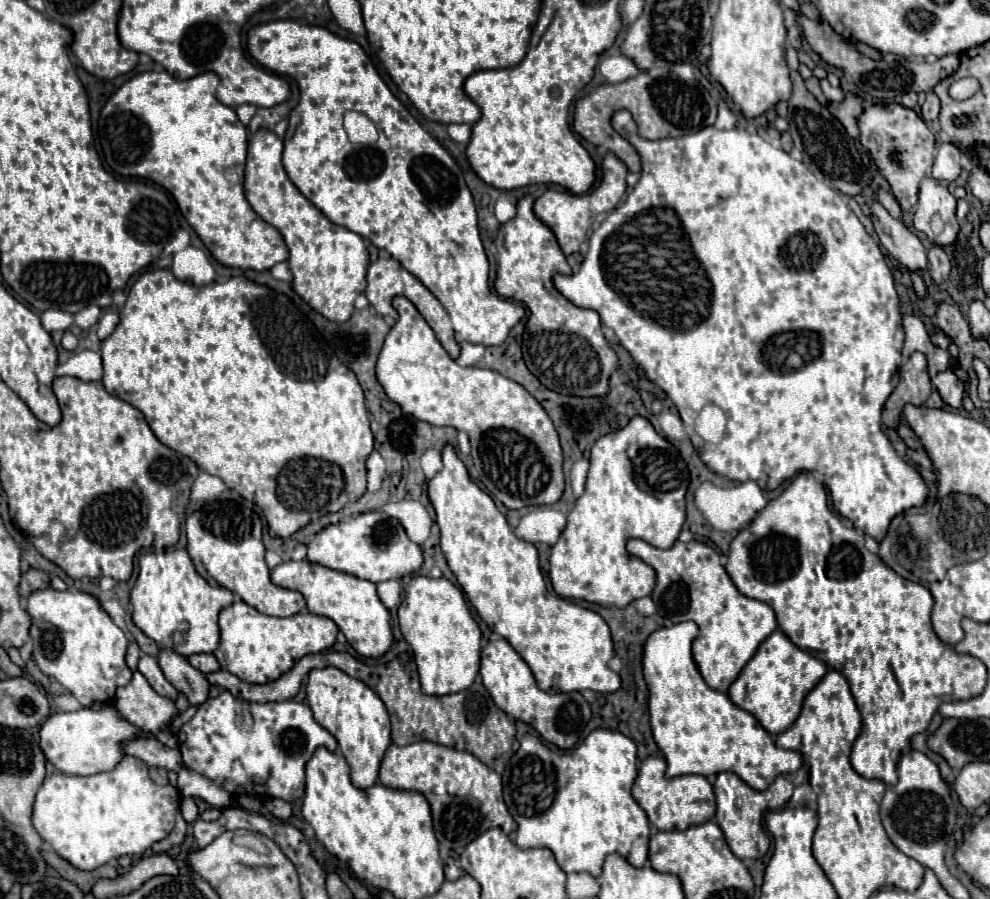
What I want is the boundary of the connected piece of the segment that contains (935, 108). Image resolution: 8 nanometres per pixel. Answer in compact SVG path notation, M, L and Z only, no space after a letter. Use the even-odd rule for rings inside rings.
M928 91L928 93L926 93L926 101L924 101L924 105L922 105L922 119L924 119L926 123L936 121L936 119L938 119L938 113L940 113L940 101L936 99L934 91Z

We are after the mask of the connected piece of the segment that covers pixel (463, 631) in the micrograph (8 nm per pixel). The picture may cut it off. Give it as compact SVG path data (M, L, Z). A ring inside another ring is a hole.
M414 575L404 587L404 601L398 607L398 625L414 651L422 691L426 695L450 695L470 687L480 665L480 627L472 619L464 595L448 579Z

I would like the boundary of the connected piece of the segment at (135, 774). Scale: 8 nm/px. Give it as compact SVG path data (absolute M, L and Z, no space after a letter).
M124 755L122 761L106 773L96 773L90 777L54 773L48 779L44 779L42 787L36 793L32 825L62 859L66 859L76 869L92 871L108 863L110 859L118 859L122 855L140 857L152 843L162 841L174 829L178 809L180 793L176 793L176 787L172 787L170 783L162 787L154 785L148 777L148 765L132 755Z

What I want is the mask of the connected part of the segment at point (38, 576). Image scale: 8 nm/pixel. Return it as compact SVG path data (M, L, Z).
M30 569L22 575L22 583L20 583L20 595L22 597L28 597L30 593L34 591L40 591L40 589L46 589L50 583L50 577L42 571L36 571L36 569Z

